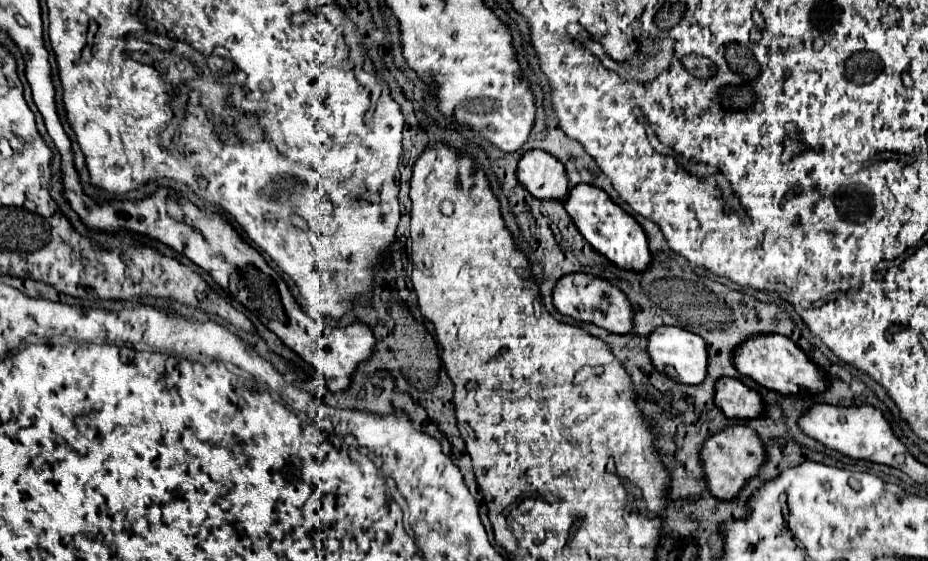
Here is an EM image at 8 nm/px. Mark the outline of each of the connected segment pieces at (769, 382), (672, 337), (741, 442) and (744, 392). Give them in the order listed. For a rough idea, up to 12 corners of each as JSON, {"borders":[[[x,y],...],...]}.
{"borders":[[[754,334],[732,356],[756,384],[826,390],[822,370],[780,334]],[[680,326],[650,332],[646,352],[674,382],[706,378],[706,344]],[[748,426],[700,450],[712,496],[730,500],[756,476],[764,446]],[[720,378],[714,404],[726,418],[760,416],[758,392]]]}

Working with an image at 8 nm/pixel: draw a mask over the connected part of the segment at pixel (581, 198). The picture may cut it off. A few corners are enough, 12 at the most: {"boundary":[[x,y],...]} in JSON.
{"boundary":[[576,184],[564,208],[596,252],[644,270],[642,226],[604,190]]}

